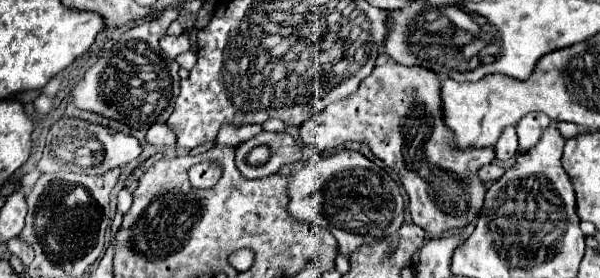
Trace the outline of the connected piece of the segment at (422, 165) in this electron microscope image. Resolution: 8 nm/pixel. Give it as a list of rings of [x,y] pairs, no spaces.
[[[387,61],[385,65],[375,67],[373,73],[371,73],[367,79],[361,81],[359,89],[357,89],[353,95],[349,95],[345,101],[333,103],[333,105],[329,105],[323,113],[317,113],[317,115],[313,115],[311,119],[307,119],[307,121],[301,125],[299,135],[301,135],[301,139],[303,139],[309,147],[315,147],[317,151],[335,149],[335,147],[339,147],[339,145],[343,145],[343,143],[347,143],[347,141],[363,141],[363,143],[367,143],[367,145],[371,147],[371,151],[375,153],[375,157],[379,157],[381,161],[385,161],[385,165],[391,167],[391,169],[399,175],[403,187],[405,187],[405,191],[407,191],[407,195],[409,195],[409,211],[411,211],[413,223],[417,223],[419,227],[425,227],[427,233],[431,233],[431,235],[437,237],[437,235],[447,233],[447,231],[453,231],[453,229],[463,229],[463,227],[467,227],[467,225],[475,219],[475,215],[479,213],[479,209],[481,209],[481,205],[483,205],[483,199],[485,199],[485,185],[477,179],[477,169],[479,169],[481,165],[493,161],[493,147],[483,147],[483,149],[479,149],[479,157],[465,155],[465,151],[459,151],[459,149],[453,147],[453,137],[449,135],[449,129],[441,123],[439,105],[441,105],[441,99],[439,99],[439,79],[437,79],[437,73],[433,73],[431,69],[425,69],[425,67],[405,67],[405,65]]]

